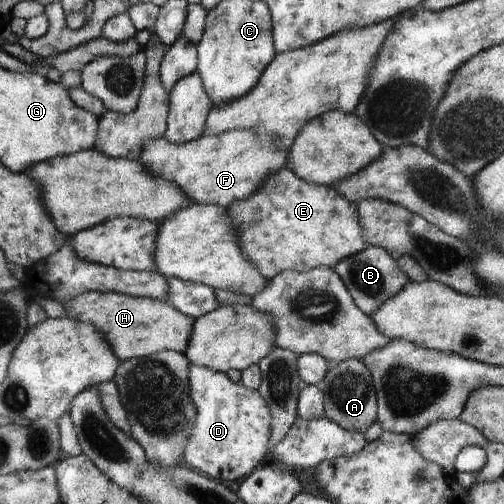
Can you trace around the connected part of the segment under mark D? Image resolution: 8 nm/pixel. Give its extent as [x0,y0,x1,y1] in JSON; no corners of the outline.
[183,363,273,482]

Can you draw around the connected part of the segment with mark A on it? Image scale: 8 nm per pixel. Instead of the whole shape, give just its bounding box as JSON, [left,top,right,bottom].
[315,359,377,433]

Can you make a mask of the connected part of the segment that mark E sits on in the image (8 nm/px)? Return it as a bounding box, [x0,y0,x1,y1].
[226,166,367,280]

